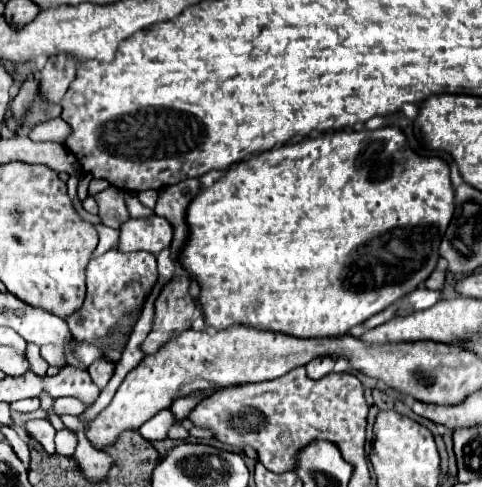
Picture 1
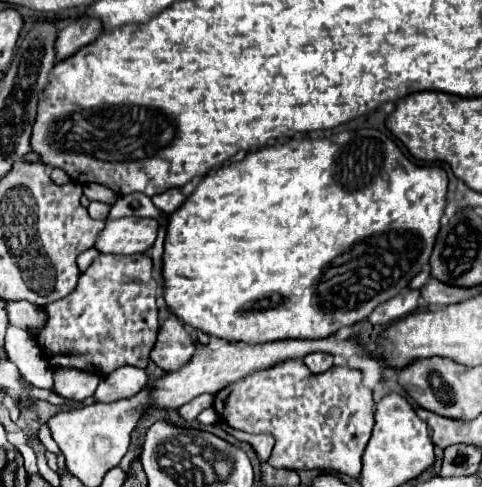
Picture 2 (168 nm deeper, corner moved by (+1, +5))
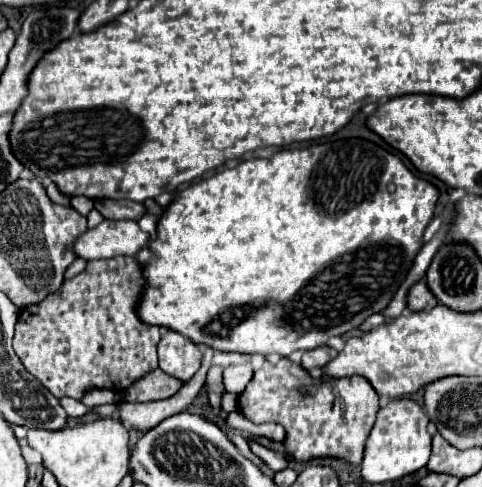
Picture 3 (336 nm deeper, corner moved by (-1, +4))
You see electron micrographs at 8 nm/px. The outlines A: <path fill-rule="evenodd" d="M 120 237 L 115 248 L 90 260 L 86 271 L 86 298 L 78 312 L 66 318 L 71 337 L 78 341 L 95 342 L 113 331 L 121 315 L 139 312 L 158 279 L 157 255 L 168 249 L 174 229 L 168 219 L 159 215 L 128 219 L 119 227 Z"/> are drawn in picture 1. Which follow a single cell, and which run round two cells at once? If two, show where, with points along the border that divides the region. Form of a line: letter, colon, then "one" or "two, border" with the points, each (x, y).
A: two, border (115, 247), (126, 252), (145, 250), (155, 256)

